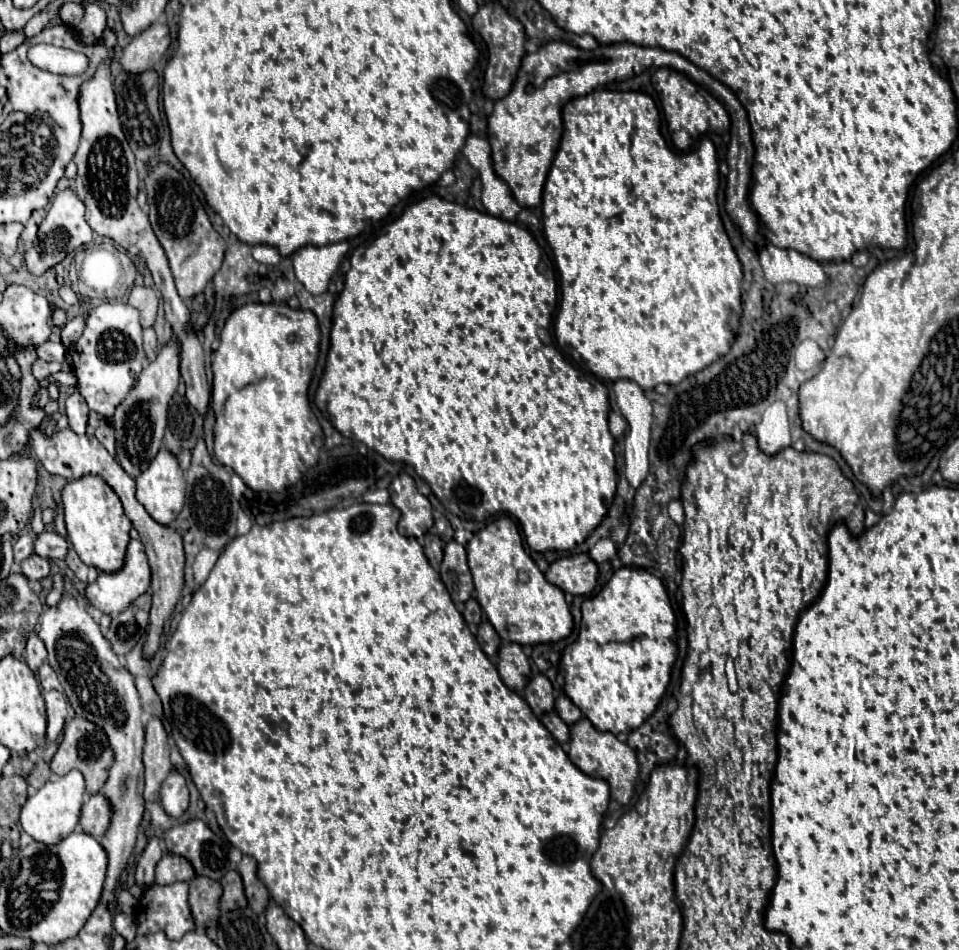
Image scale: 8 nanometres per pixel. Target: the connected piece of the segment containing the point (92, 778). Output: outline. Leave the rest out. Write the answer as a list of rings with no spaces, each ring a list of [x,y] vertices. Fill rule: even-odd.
[[[77,717],[77,719],[71,719],[63,729],[63,741],[51,761],[51,771],[55,775],[67,775],[71,769],[81,771],[85,777],[87,795],[97,795],[107,781],[107,771],[109,771],[111,763],[113,763],[113,753],[111,753],[111,747],[107,743],[107,737],[101,731],[101,727]]]

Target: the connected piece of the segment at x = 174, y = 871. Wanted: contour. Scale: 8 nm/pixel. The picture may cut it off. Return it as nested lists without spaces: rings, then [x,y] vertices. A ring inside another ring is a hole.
[[[163,855],[157,863],[155,871],[155,883],[157,885],[171,885],[179,881],[191,881],[195,877],[195,869],[191,863],[177,855]]]

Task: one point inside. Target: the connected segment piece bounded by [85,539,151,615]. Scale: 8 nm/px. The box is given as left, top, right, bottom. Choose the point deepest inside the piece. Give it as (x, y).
(112, 593)

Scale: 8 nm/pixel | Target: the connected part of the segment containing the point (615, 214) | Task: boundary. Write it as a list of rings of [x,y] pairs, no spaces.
[[[597,89],[583,97],[575,97],[563,105],[563,137],[543,189],[541,209],[543,209],[545,237],[553,249],[557,269],[561,275],[561,307],[555,319],[556,344],[563,354],[577,363],[574,365],[580,371],[583,372],[583,362],[585,362],[588,372],[601,379],[609,381],[631,379],[637,381],[641,389],[653,389],[659,383],[675,385],[683,381],[687,375],[693,375],[703,367],[711,365],[729,351],[733,341],[733,333],[729,329],[729,313],[731,307],[741,301],[743,273],[741,273],[741,261],[725,233],[717,205],[717,189],[720,182],[718,166],[715,146],[707,137],[695,147],[695,151],[677,155],[667,147],[659,131],[657,105],[647,93]]]

